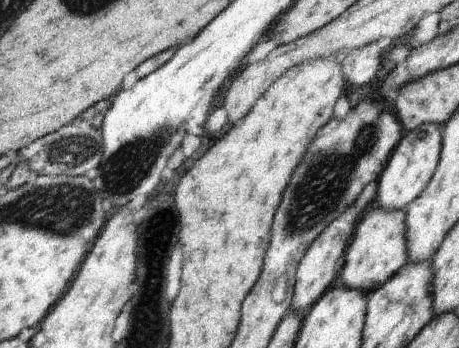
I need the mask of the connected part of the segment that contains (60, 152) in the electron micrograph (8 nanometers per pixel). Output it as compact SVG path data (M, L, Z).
M102 100L99 104L86 110L72 124L60 128L53 134L48 134L18 152L18 163L28 164L37 175L68 175L85 176L90 170L102 165L104 158L103 124L106 114L110 111L112 101Z

